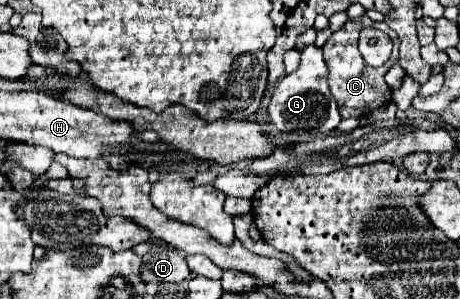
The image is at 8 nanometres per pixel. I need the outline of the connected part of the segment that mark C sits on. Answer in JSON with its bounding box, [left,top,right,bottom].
[323,16,391,118]

